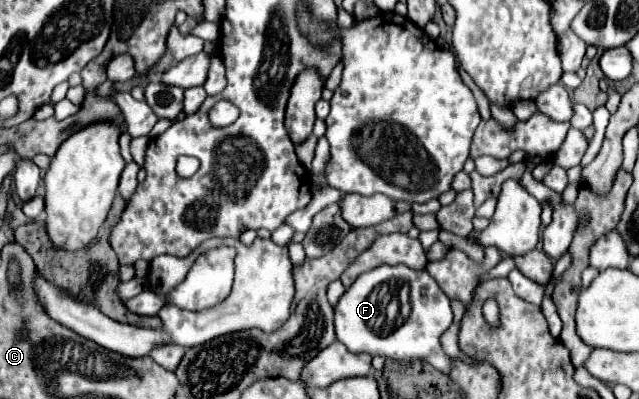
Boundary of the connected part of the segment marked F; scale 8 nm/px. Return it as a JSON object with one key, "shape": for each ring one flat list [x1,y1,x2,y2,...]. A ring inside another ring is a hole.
{"shape":[[381,265,375,267,355,279,355,283,341,295,339,303,333,307,335,311,335,335,337,339,353,353,369,353,369,355,385,355,397,361,427,361,435,369,449,373,451,359,441,351,439,337,447,331,453,321,453,309,449,297,439,289,439,285,429,277,429,273,413,271,405,265]]}

